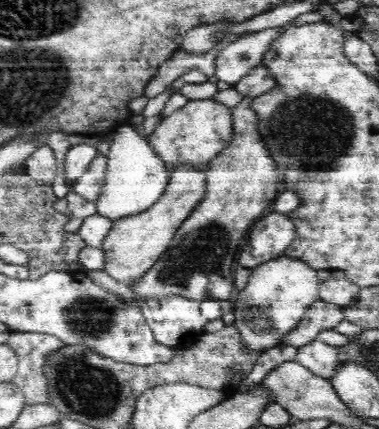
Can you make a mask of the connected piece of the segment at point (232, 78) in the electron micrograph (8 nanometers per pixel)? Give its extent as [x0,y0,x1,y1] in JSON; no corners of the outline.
[215,27,282,85]

